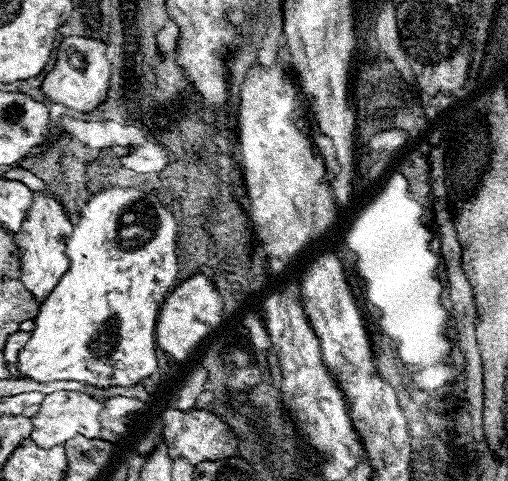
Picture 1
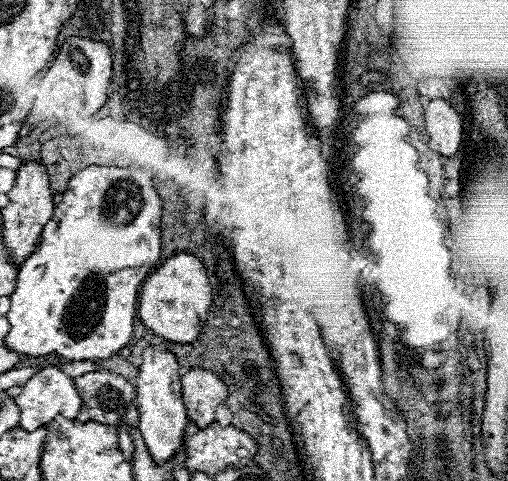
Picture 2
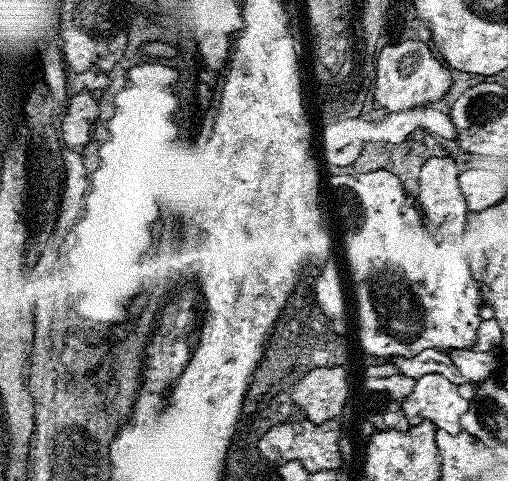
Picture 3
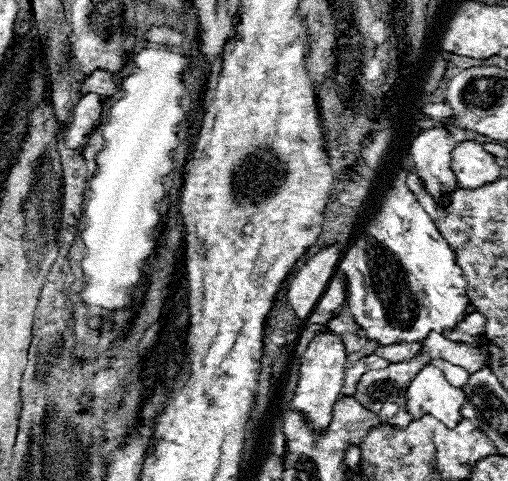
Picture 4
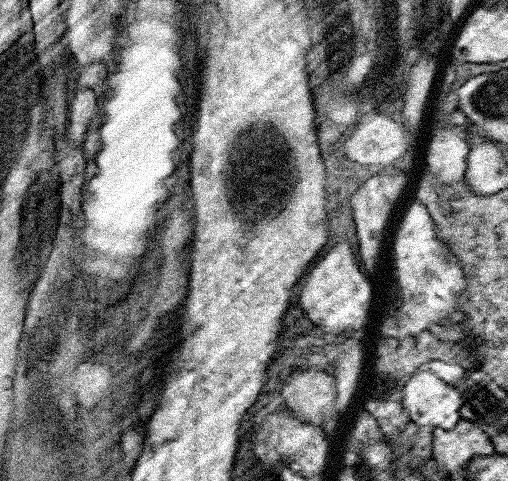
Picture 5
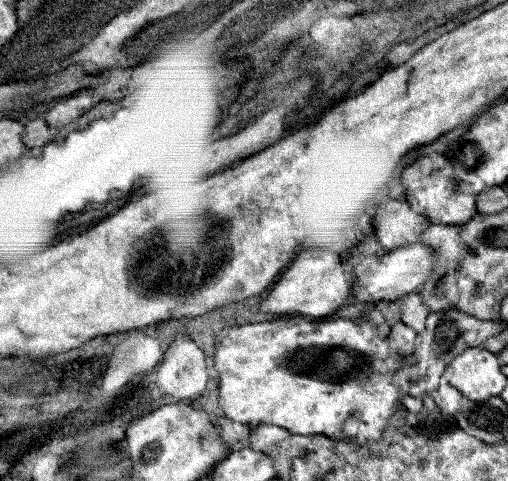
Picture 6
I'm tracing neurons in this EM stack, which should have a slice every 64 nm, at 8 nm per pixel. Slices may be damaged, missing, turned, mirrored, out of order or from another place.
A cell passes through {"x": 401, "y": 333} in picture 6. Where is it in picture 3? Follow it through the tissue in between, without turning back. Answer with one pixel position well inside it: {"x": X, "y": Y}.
{"x": 428, "y": 362}

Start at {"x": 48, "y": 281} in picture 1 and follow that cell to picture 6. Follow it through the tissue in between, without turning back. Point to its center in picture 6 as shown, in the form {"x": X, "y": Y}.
{"x": 242, "y": 472}

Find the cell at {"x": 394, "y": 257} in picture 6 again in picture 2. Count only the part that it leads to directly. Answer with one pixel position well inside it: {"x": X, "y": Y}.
{"x": 158, "y": 395}

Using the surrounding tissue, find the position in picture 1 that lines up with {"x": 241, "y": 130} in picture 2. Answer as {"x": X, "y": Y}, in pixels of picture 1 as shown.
{"x": 251, "y": 144}

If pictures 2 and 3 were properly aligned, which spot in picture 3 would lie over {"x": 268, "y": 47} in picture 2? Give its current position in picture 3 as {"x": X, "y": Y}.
{"x": 262, "y": 42}

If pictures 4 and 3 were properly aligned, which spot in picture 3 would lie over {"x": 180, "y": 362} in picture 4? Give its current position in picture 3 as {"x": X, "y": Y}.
{"x": 183, "y": 350}

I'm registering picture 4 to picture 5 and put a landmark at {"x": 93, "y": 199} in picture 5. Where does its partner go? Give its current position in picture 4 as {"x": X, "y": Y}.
{"x": 93, "y": 200}

